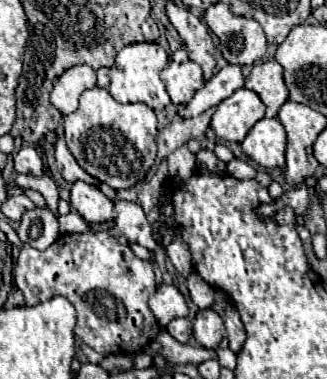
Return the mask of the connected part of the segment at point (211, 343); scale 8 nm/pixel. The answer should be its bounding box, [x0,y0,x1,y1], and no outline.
[193,310,225,348]

